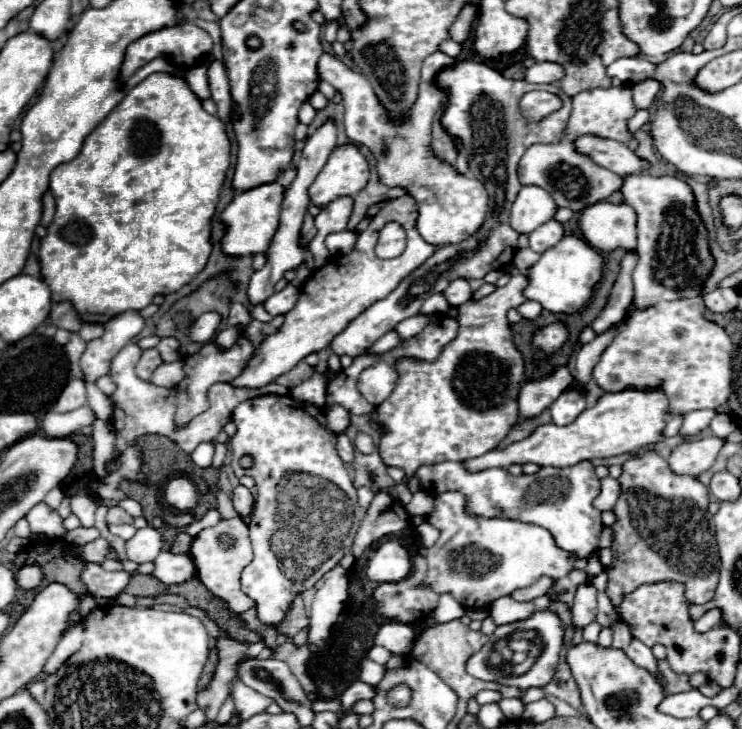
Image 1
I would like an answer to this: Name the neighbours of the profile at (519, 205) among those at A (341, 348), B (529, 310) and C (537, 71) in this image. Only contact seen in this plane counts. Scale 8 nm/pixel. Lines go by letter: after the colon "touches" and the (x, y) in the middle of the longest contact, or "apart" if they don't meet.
A: touches (510, 210)
B: apart
C: apart

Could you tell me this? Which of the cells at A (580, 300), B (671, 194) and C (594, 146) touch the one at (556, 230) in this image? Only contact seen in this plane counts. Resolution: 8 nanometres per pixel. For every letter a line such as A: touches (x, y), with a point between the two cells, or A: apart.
A: touches (552, 246)
B: apart
C: apart

